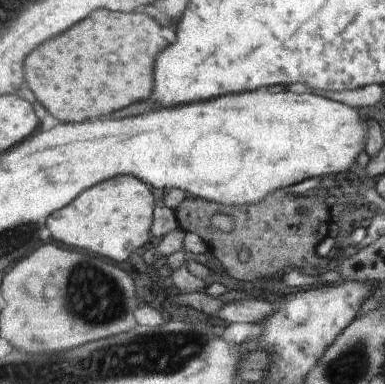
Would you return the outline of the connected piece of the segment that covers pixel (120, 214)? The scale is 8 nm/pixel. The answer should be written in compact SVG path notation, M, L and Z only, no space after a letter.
M116 175L97 182L79 194L69 206L54 211L47 219L49 236L67 247L87 249L117 263L127 261L135 249L149 241L155 199L151 187L133 175Z

